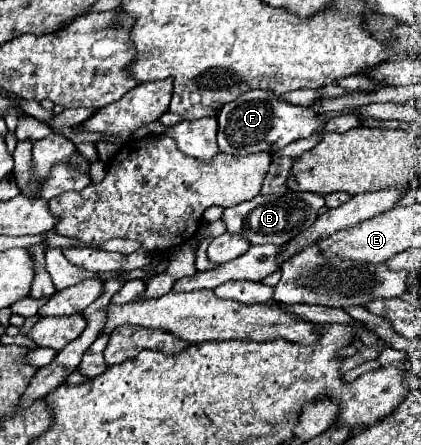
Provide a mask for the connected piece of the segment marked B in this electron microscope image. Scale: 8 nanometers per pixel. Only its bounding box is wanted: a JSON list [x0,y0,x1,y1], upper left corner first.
[222,191,324,245]

